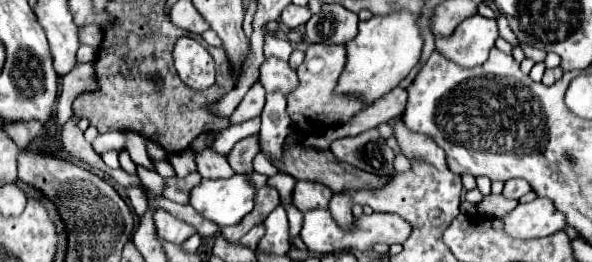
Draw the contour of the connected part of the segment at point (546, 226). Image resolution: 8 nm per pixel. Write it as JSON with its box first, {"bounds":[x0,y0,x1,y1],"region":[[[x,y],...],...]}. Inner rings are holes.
{"bounds":[505,197,567,239],"region":[[[537,197],[531,203],[517,205],[505,217],[505,231],[517,239],[533,239],[547,237],[555,231],[565,229],[567,221],[559,209],[555,209],[553,201],[545,197]]]}

